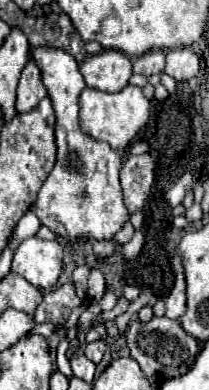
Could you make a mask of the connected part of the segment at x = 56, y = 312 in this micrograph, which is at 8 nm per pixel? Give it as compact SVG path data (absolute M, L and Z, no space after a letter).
M63 284L55 288L53 292L45 292L43 302L37 306L33 314L33 322L47 322L51 320L55 328L63 326L65 320L69 318L71 310L77 306L83 306L85 300L77 296L75 284Z

